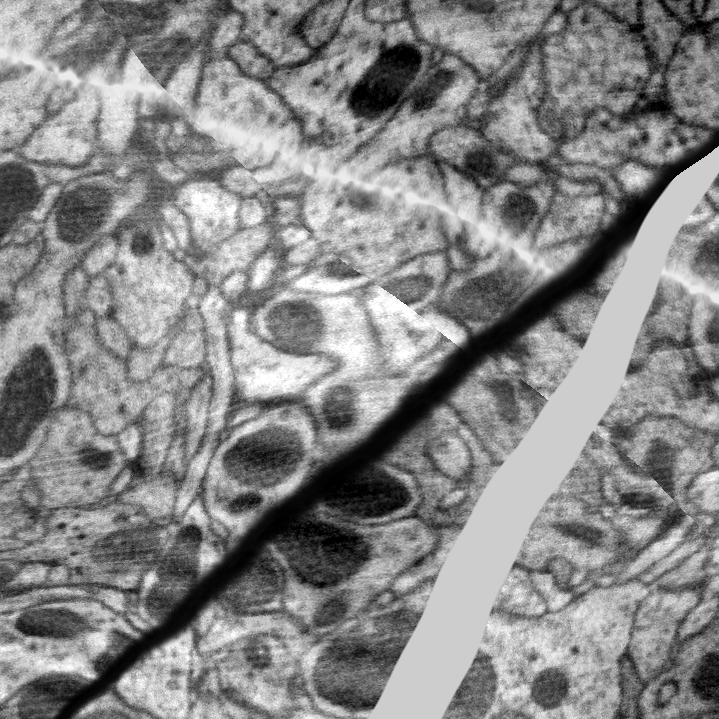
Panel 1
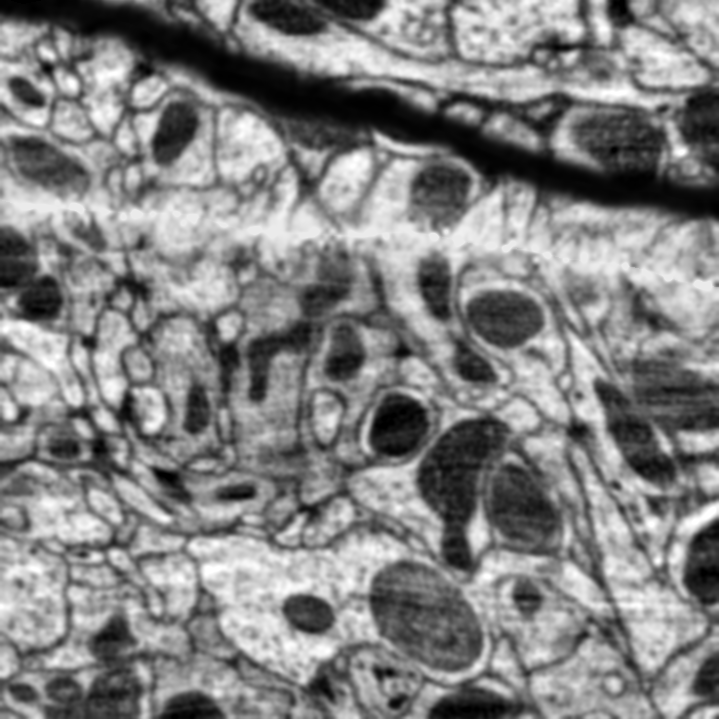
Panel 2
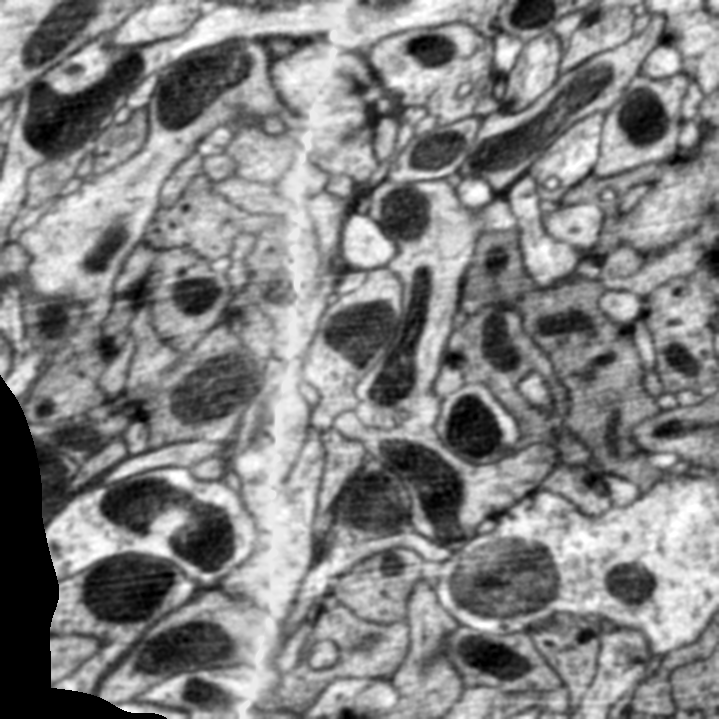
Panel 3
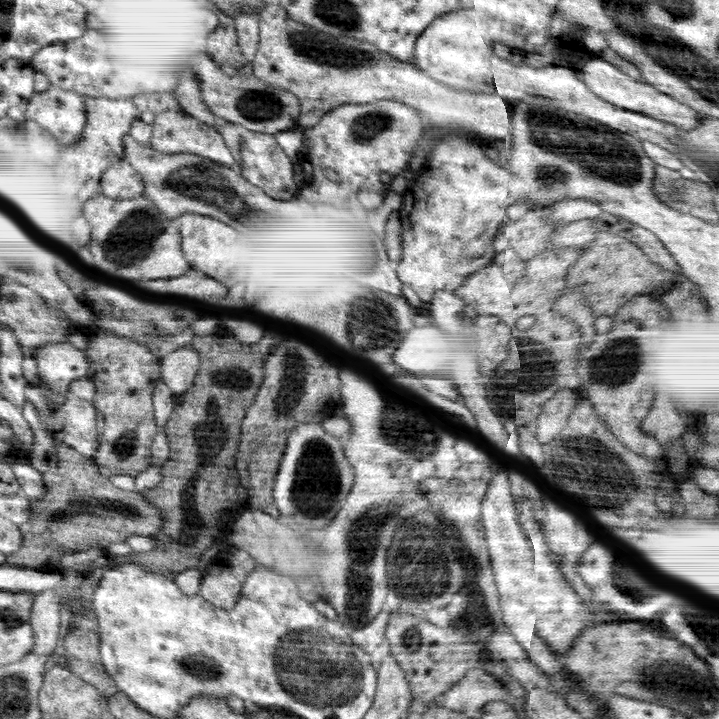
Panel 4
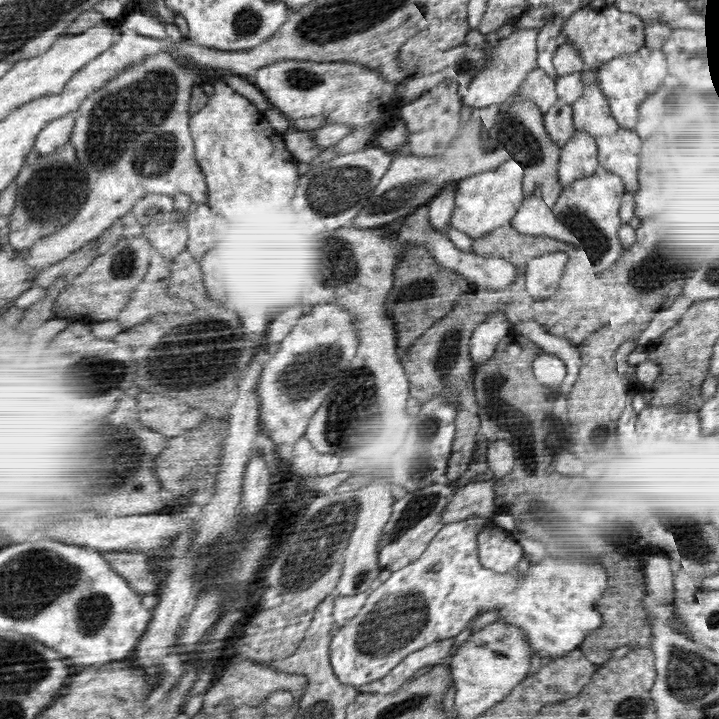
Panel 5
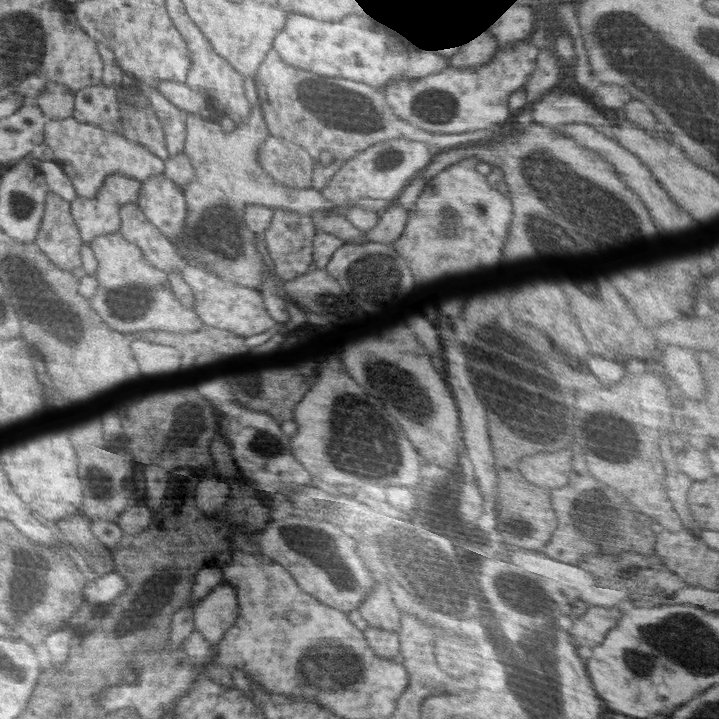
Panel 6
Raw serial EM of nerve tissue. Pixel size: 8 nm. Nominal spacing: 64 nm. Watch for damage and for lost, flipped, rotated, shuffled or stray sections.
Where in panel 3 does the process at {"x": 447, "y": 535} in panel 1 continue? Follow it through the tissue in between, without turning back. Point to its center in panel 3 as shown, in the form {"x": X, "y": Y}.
{"x": 579, "y": 486}

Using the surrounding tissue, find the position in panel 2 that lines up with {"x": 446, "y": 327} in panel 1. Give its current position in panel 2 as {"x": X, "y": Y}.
{"x": 349, "y": 155}

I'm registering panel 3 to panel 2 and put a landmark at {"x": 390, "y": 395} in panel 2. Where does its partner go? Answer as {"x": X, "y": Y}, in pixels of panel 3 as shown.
{"x": 469, "y": 400}

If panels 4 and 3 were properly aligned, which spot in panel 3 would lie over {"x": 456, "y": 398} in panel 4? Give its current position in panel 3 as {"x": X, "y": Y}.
{"x": 339, "y": 296}

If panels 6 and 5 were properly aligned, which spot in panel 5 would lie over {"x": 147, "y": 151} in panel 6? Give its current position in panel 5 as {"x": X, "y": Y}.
{"x": 570, "y": 70}

